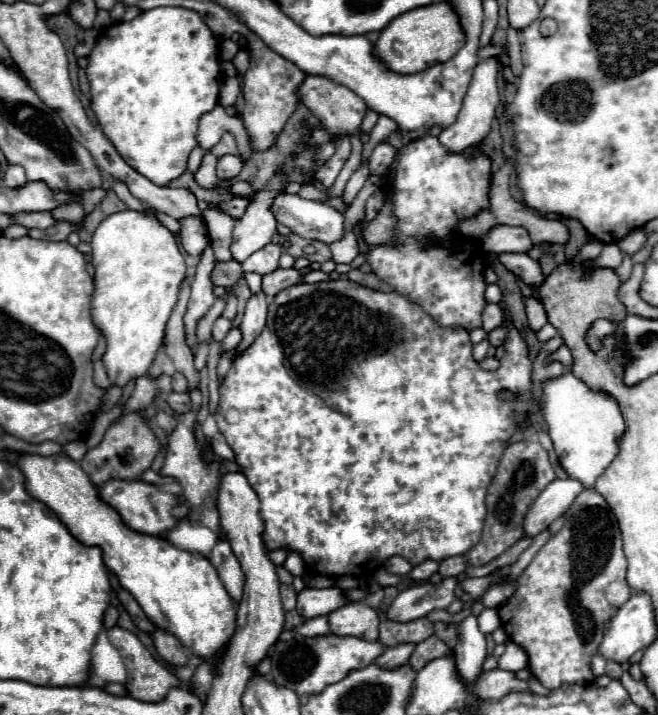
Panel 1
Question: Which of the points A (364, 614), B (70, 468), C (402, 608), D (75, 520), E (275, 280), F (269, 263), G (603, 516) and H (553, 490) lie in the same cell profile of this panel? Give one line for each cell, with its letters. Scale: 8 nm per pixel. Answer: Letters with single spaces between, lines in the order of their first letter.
A
B D
C
E
F
G
H

